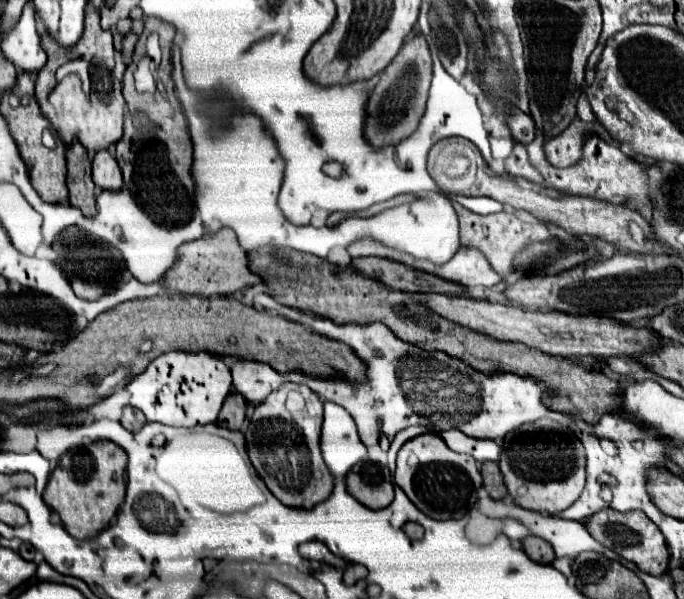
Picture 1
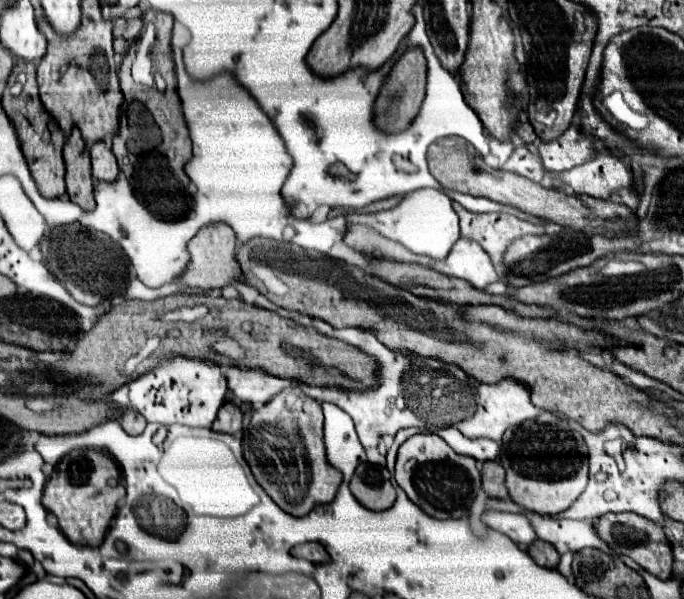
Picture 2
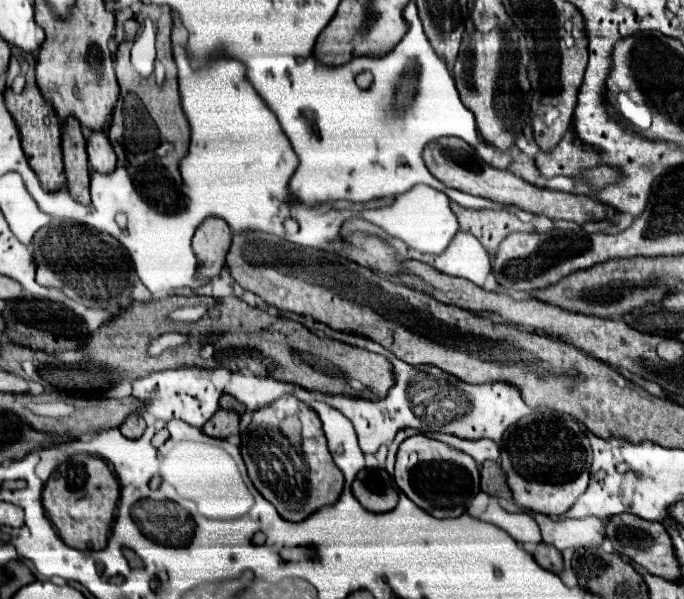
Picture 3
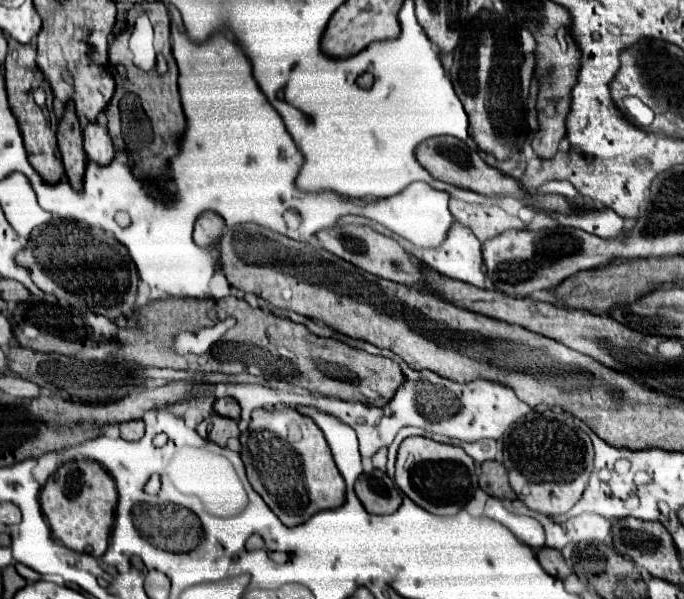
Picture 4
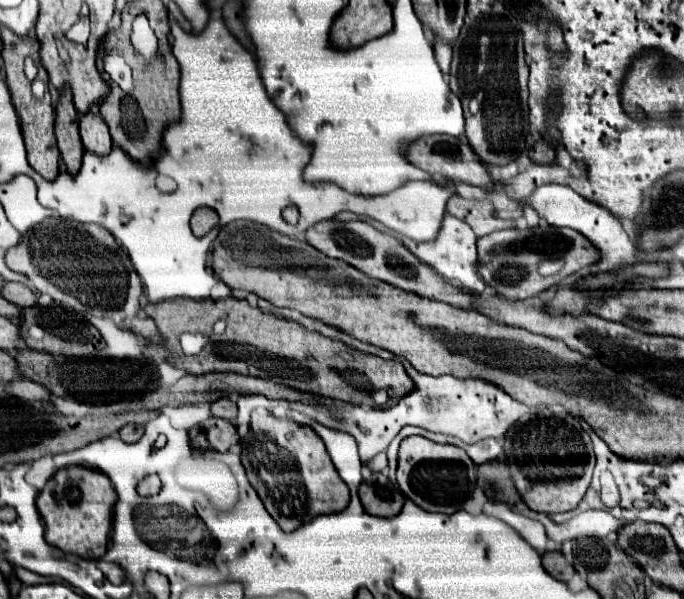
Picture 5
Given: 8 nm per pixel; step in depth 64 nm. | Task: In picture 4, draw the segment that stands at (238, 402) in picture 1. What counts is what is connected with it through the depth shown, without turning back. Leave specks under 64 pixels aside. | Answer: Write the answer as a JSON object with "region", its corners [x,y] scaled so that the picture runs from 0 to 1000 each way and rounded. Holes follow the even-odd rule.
{"region":[[[310,688],[301,701],[295,701],[287,711],[287,721],[298,731],[307,735],[319,745],[330,745],[333,731],[348,731],[348,708],[342,701],[327,701],[325,694],[316,694],[316,688]]]}

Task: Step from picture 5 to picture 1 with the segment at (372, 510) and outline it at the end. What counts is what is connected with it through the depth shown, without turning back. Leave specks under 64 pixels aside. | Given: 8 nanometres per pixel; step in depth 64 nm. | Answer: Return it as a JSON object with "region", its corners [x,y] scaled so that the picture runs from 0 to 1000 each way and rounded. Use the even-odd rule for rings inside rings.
{"region":[[[547,771],[520,775],[512,785],[506,808],[509,821],[535,848],[556,851],[576,835],[576,808],[570,798],[570,785],[558,775]]]}

